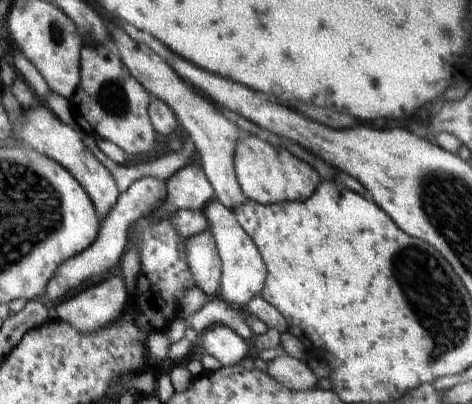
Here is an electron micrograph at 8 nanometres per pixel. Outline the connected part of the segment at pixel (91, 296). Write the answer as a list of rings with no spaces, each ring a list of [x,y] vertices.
[[[107,276],[98,284],[79,292],[69,300],[59,303],[56,306],[57,318],[71,324],[77,332],[91,334],[95,330],[101,330],[101,328],[109,326],[111,322],[115,322],[123,314],[128,294],[125,282],[119,276]]]

